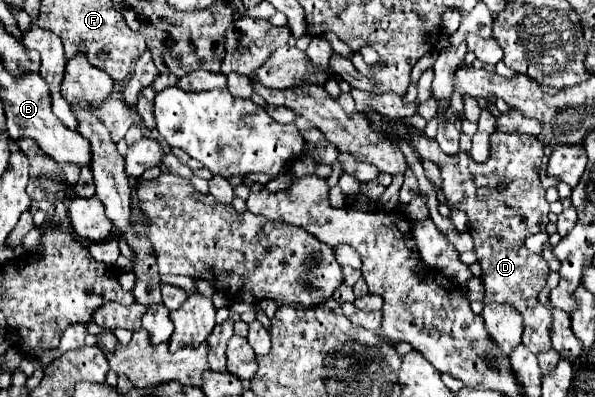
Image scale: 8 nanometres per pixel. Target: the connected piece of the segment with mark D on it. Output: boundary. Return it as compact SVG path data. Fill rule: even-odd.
M367 106L363 110L363 114L369 118L371 126L377 128L383 136L387 136L391 142L399 142L399 140L407 140L411 144L411 148L419 154L419 158L425 162L435 162L441 168L441 178L443 178L443 194L445 194L445 202L449 204L449 208L457 208L461 212L467 214L469 218L469 234L473 236L475 248L473 252L477 254L477 262L481 266L481 280L485 284L485 298L483 304L509 304L511 308L515 308L517 312L521 312L523 316L523 346L527 346L537 358L539 358L539 366L543 374L549 374L555 370L557 362L561 360L561 354L557 350L553 350L551 346L551 338L549 338L549 314L543 306L539 306L537 296L545 286L545 278L549 274L549 266L543 262L543 258L539 254L529 252L523 246L523 240L531 234L543 232L549 218L549 204L545 200L545 190L539 182L537 176L537 168L541 166L543 160L543 146L537 142L535 136L527 136L527 134L505 134L505 132L493 132L489 138L489 158L487 162L479 164L471 158L469 152L459 150L457 154L445 154L441 152L439 144L433 138L427 138L419 128L415 126L407 126L401 120L403 118L389 118L385 114L381 114L379 110L375 110L373 106ZM497 184L505 184L503 190L499 190Z

